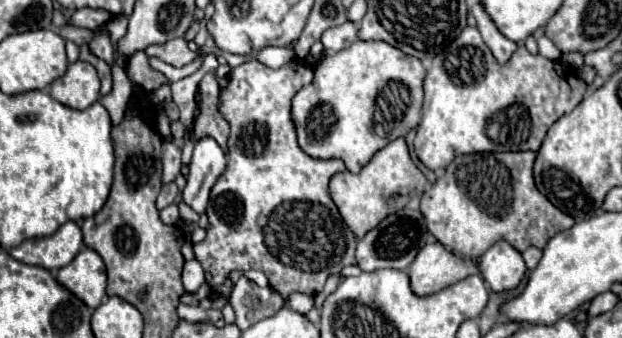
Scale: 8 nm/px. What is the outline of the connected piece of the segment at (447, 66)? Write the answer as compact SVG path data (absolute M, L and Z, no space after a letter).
M466 27L466 29L460 33L460 37L456 37L440 55L434 57L432 67L428 69L428 73L426 73L426 77L424 77L422 121L420 121L418 129L416 129L414 151L416 151L418 159L420 159L428 169L432 169L432 171L438 171L438 169L440 169L440 157L442 157L442 161L444 161L444 159L450 161L454 155L462 155L462 153L482 153L482 151L528 151L528 149L538 151L540 145L542 145L542 141L544 141L544 137L546 137L546 131L548 131L564 113L570 113L570 111L584 99L586 93L588 93L588 85L578 77L578 73L574 73L574 71L568 69L566 65L564 65L562 71L560 71L560 65L558 65L556 61L550 61L550 59L546 61L546 57L542 57L542 55L530 55L526 47L516 49L514 55L512 55L512 61L508 61L508 63L498 63L498 61L494 59L492 51L490 51L490 49L486 47L486 43L482 41L478 29L476 29L476 27Z

